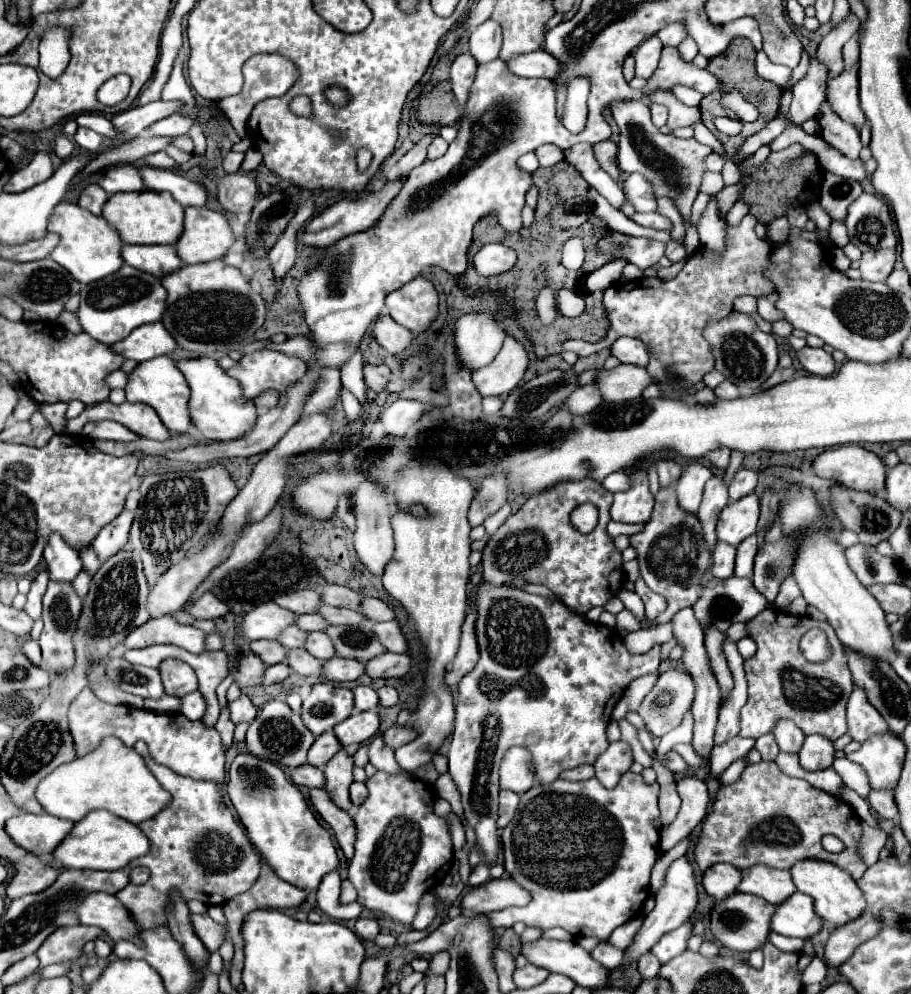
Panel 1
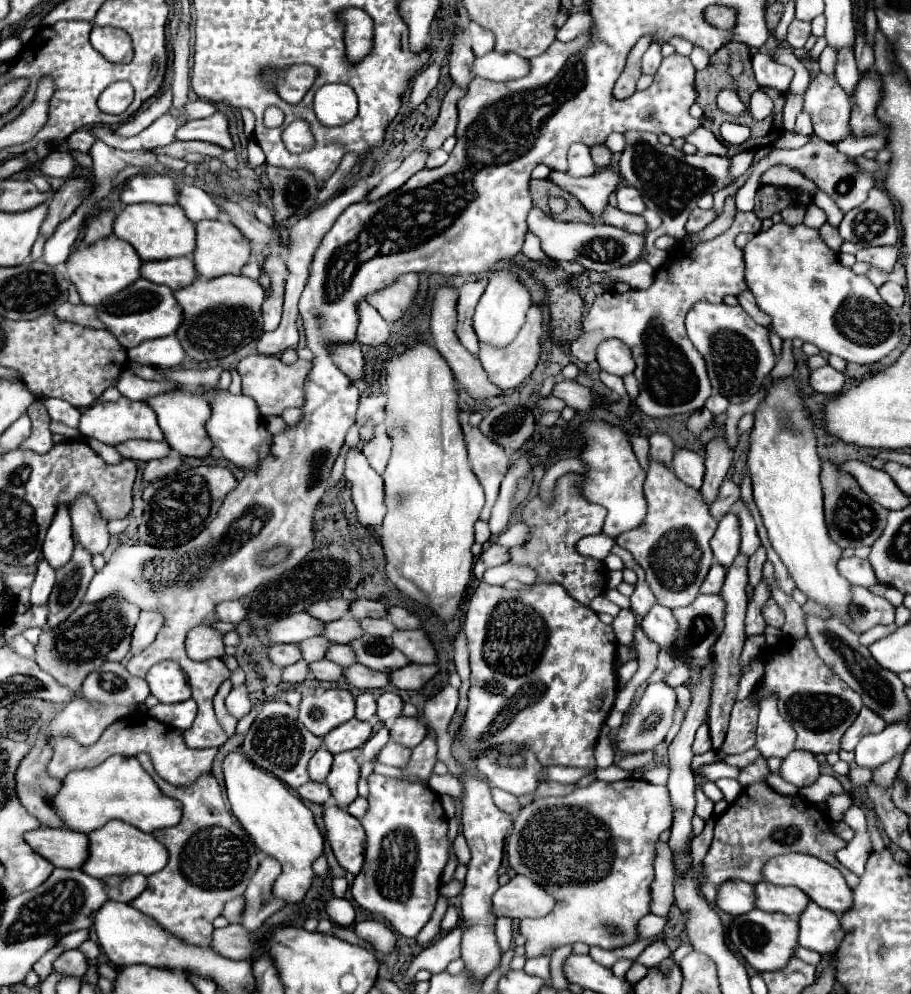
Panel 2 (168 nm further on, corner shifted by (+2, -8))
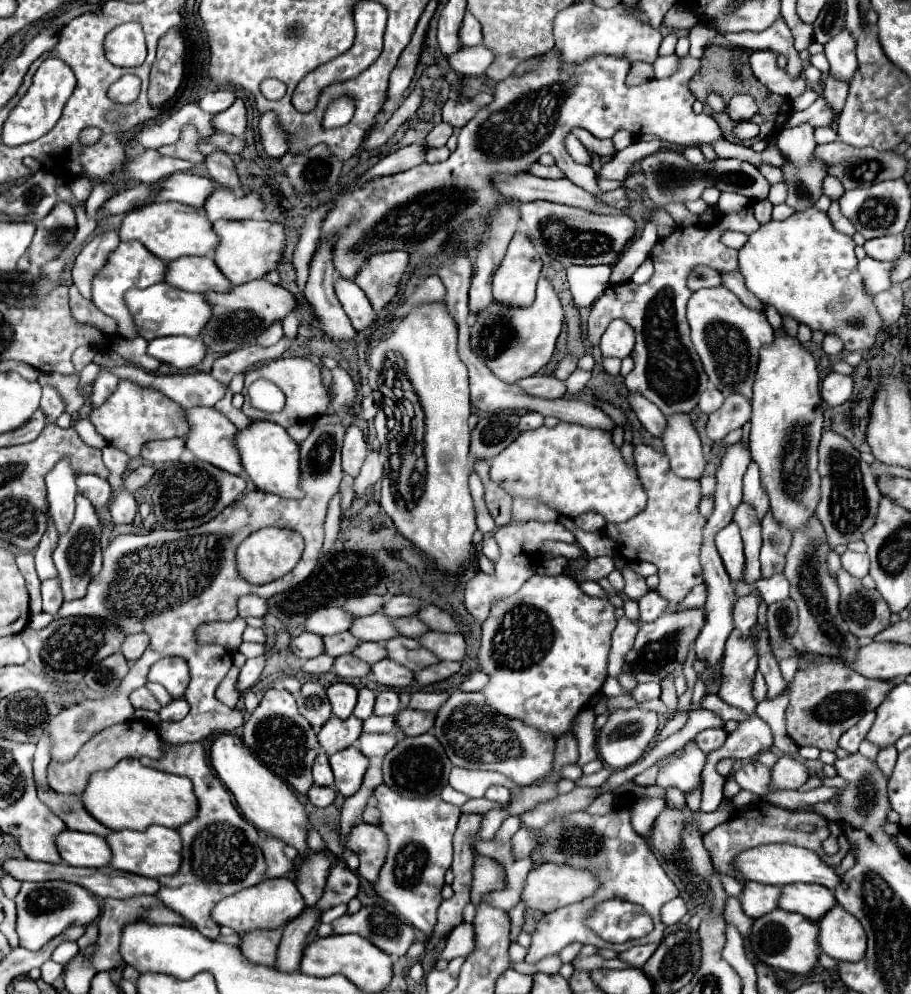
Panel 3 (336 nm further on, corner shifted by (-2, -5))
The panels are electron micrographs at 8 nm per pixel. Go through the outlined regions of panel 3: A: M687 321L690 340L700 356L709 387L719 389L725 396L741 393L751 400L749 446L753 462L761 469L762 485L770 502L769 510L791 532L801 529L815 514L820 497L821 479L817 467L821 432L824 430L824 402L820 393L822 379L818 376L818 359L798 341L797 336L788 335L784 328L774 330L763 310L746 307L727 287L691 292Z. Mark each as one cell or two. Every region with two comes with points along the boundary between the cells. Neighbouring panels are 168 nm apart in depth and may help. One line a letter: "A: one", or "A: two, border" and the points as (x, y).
A: two, border (775, 330), (773, 339), (758, 351), (750, 398)

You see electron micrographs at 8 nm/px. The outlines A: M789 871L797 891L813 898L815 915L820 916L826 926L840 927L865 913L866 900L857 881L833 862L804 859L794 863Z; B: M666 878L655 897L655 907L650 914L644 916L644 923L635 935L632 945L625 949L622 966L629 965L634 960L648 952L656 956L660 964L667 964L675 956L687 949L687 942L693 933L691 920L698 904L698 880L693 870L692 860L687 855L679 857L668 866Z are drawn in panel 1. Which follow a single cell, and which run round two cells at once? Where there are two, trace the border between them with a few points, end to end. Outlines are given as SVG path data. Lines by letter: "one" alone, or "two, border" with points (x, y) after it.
A: one
B: two, border (690, 921), (688, 920), (664, 933), (649, 948), (649, 951)

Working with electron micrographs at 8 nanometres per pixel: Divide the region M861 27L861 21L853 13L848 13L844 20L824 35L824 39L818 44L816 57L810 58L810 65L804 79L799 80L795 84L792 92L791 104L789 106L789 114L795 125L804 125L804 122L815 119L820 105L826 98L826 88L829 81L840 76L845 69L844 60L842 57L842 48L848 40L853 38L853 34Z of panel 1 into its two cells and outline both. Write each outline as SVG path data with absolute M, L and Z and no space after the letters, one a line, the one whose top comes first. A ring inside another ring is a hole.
M848 13L844 20L824 35L824 39L818 44L817 59L826 67L827 76L825 87L829 81L840 76L845 69L842 57L842 48L848 40L853 38L853 34L861 27L861 21L853 13Z
M817 57L810 58L810 65L804 79L795 84L792 92L789 114L795 125L804 125L804 122L815 119L820 105L826 98L825 78L826 67Z

